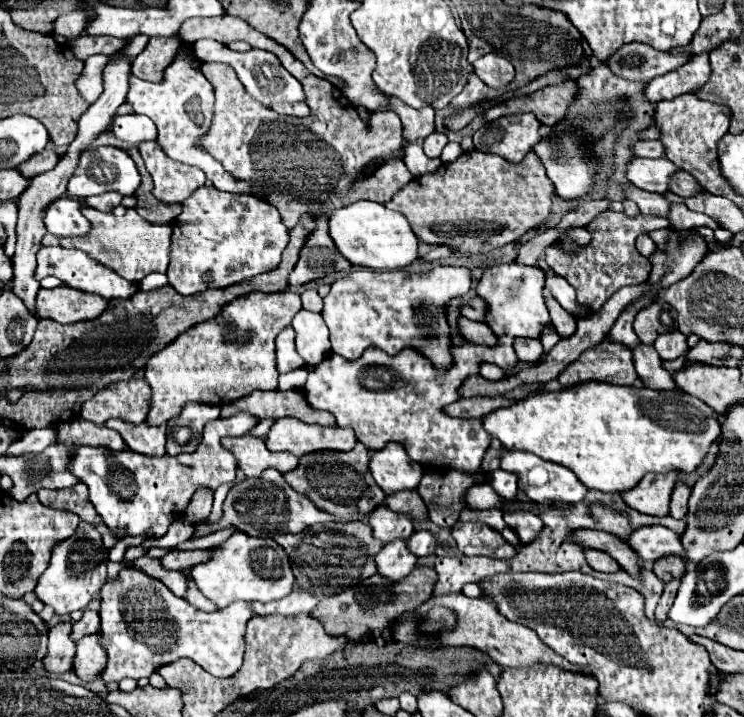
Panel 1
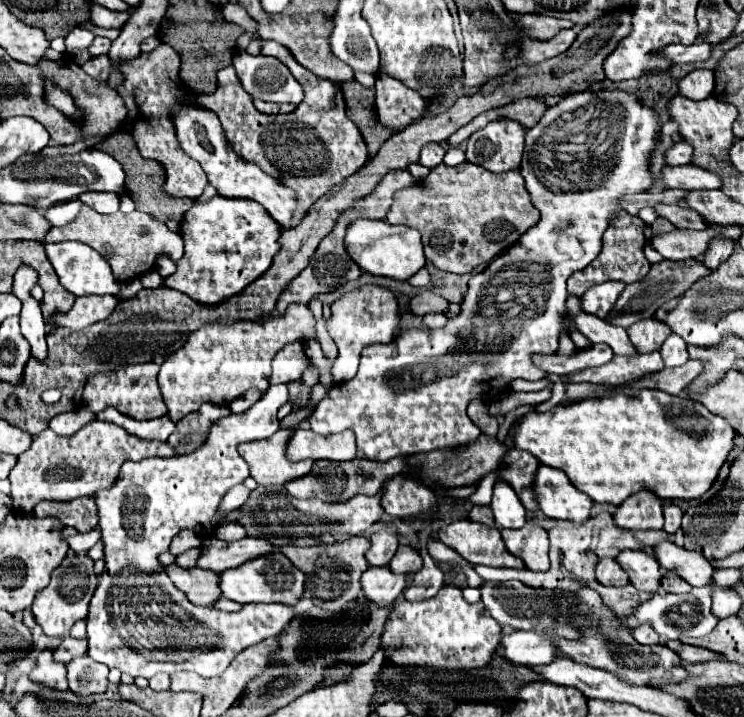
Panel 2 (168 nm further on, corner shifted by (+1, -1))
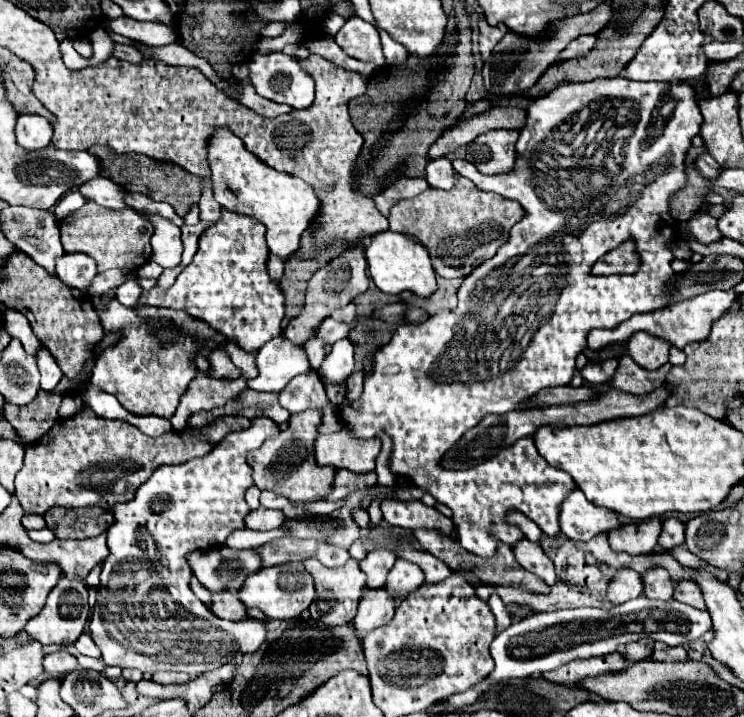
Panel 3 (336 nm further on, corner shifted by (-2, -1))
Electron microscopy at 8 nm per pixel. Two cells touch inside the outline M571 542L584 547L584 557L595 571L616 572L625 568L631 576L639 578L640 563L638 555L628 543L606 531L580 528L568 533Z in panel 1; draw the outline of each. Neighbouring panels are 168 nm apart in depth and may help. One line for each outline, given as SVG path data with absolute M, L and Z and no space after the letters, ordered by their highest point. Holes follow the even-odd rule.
M588 528L577 529L568 533L567 536L571 542L582 545L584 548L604 551L617 561L620 568L625 568L631 576L639 578L640 563L638 562L638 555L621 538L614 536L612 533L606 533L606 531Z
M584 548L584 557L589 566L595 571L606 573L616 572L620 565L609 554L597 549Z

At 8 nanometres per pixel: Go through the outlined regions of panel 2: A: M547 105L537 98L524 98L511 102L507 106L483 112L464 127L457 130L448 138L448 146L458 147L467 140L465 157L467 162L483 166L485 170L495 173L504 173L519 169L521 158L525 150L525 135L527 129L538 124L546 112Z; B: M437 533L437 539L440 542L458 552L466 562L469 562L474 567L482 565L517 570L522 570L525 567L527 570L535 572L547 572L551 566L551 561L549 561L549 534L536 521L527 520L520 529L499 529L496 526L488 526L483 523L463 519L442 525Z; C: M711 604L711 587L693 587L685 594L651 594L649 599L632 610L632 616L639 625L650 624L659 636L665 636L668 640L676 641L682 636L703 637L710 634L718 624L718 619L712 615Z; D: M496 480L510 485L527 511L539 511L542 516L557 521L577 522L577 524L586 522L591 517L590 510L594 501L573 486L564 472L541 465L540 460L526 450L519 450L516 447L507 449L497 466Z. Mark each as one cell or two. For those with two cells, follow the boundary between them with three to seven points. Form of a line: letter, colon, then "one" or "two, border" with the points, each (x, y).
A: two, border (527, 128), (515, 120), (495, 119), (474, 131), (466, 139)
B: two, border (501, 529), (500, 537), (505, 547), (516, 555), (525, 566)
C: one
D: two, border (541, 465), (536, 470), (534, 483), (531, 487), (539, 510)

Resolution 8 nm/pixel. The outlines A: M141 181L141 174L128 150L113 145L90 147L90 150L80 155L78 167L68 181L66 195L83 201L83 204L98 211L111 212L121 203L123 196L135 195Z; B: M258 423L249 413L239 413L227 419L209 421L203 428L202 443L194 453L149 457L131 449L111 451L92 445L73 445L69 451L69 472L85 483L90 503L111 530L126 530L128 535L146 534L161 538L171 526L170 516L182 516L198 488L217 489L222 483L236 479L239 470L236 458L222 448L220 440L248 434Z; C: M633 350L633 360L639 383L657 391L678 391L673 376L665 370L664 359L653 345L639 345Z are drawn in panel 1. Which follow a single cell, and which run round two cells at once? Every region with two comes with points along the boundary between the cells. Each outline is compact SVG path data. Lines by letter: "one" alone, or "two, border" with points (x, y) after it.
A: two, border (123, 195), (118, 191), (107, 191), (88, 196), (83, 201)
B: one
C: one

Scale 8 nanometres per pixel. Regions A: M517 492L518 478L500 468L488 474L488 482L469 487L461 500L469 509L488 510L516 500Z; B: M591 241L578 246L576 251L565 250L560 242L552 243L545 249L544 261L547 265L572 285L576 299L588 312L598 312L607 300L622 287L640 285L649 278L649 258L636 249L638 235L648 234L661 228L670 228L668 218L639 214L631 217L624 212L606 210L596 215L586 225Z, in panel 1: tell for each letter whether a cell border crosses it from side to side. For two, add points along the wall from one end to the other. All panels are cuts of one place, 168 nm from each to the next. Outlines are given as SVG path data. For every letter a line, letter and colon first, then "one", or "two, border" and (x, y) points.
A: two, border (488, 481), (488, 484), (497, 493), (508, 500)
B: one

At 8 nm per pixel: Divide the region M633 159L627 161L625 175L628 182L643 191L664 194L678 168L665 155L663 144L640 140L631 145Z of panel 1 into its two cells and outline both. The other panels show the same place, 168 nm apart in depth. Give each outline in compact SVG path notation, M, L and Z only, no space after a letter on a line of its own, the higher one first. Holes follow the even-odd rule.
M640 140L631 145L631 153L640 158L660 158L664 157L663 144L657 141Z
M633 157L627 161L625 175L628 182L643 191L664 194L678 168L666 157Z

